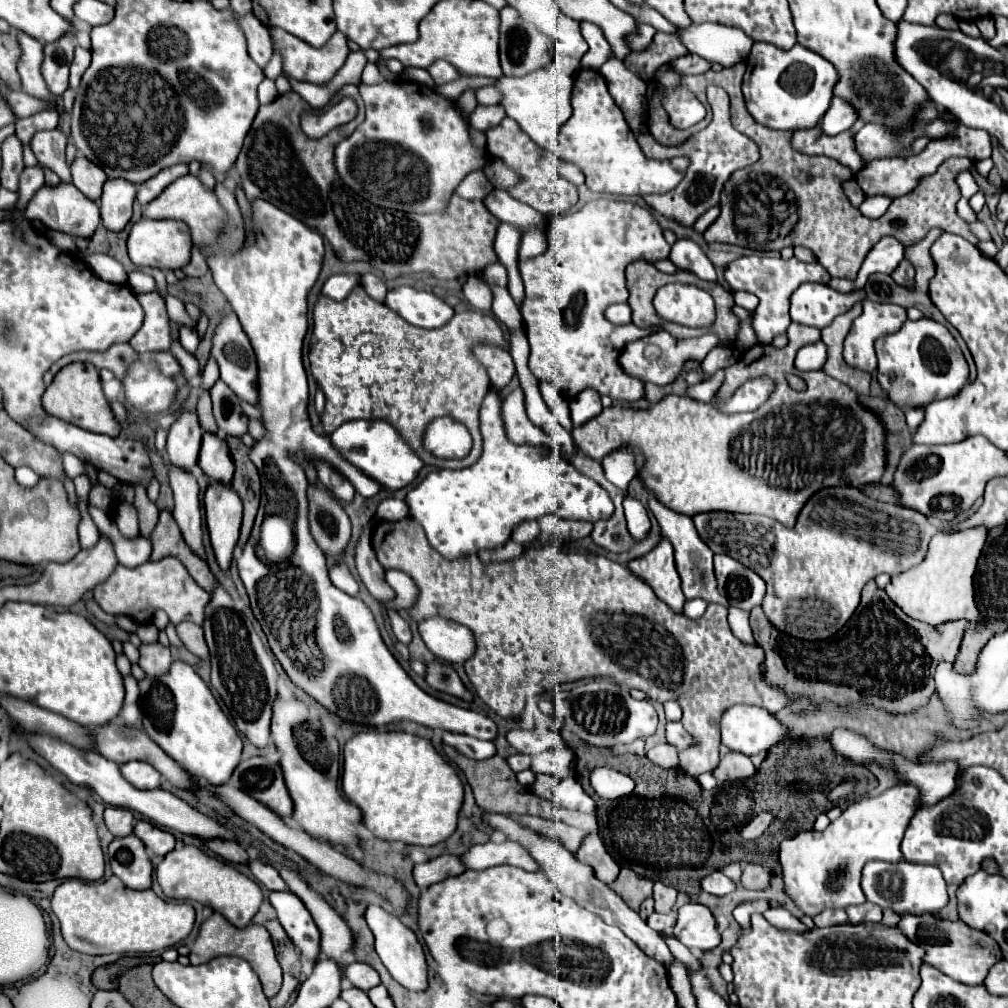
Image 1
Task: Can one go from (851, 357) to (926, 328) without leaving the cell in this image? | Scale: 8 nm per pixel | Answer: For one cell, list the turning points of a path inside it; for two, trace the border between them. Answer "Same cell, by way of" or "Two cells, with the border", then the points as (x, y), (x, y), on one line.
Two cells, with the border (876, 372), (877, 364), (879, 363), (875, 350), (877, 340), (898, 332), (907, 320)

